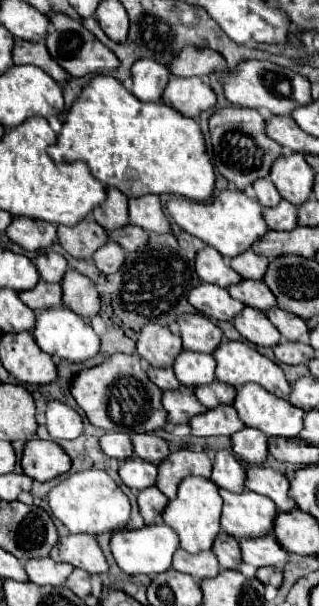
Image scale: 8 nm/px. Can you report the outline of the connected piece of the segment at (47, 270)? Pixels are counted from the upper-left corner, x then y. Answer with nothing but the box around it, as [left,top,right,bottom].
[36,252,68,284]

